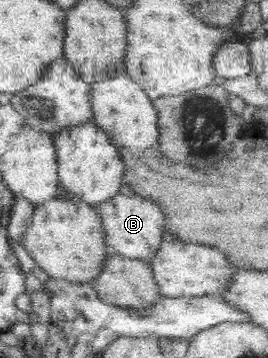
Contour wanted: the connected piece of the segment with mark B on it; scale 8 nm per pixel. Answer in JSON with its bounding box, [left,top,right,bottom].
[96,194,167,261]

